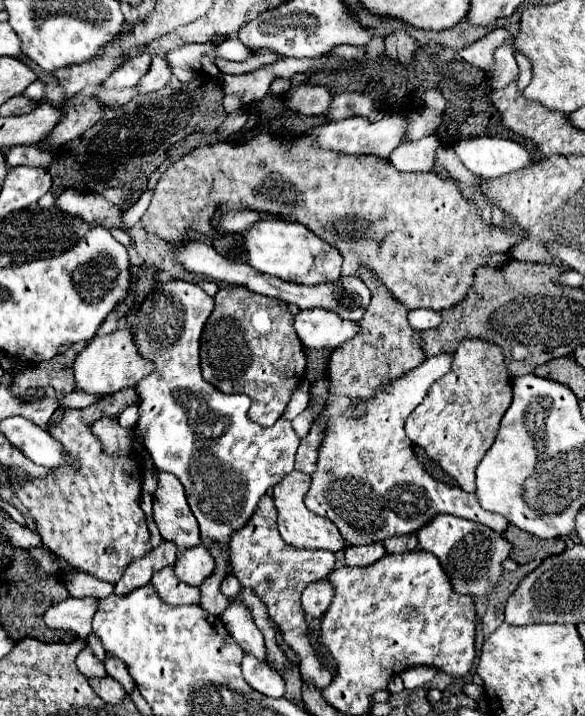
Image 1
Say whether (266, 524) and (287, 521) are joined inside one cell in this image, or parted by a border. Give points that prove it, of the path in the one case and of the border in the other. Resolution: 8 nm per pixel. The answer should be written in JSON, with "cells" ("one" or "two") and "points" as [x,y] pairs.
{"cells":"two","points":[[273,498],[277,511],[277,530],[280,537],[288,545],[304,549],[323,549],[335,553]]}

